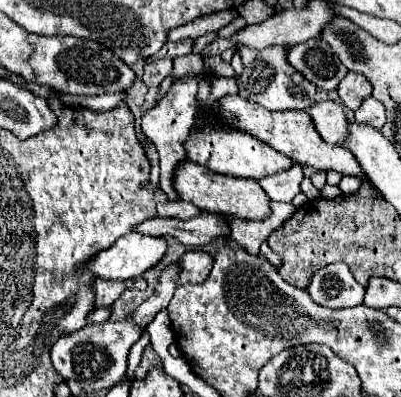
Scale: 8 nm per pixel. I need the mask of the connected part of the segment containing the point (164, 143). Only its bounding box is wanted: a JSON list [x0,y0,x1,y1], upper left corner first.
[142,75,200,201]

